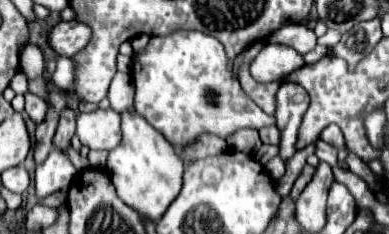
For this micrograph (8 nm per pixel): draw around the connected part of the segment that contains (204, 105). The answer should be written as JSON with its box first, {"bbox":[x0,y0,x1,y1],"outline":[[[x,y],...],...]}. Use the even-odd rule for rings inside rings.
{"bbox":[133,30,275,152],"outline":[[[175,30],[169,36],[153,36],[145,48],[133,54],[133,84],[135,84],[135,108],[137,112],[155,128],[159,130],[165,140],[177,150],[183,152],[185,148],[193,146],[199,136],[215,134],[219,138],[227,138],[241,128],[263,128],[275,124],[273,116],[267,116],[249,96],[245,96],[239,80],[233,76],[231,62],[227,60],[225,48],[219,40],[209,34],[197,30]]]}

